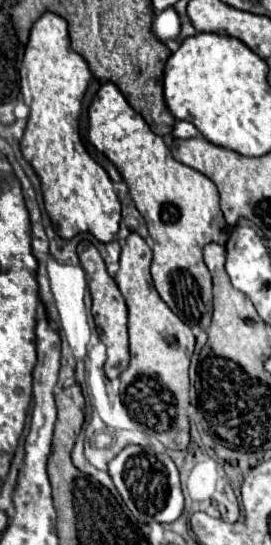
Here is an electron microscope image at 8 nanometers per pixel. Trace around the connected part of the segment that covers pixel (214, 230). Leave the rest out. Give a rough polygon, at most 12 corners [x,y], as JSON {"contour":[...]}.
{"contour":[[113,82],[89,138],[153,238],[151,276],[187,324],[211,324],[217,186],[177,162]]}

